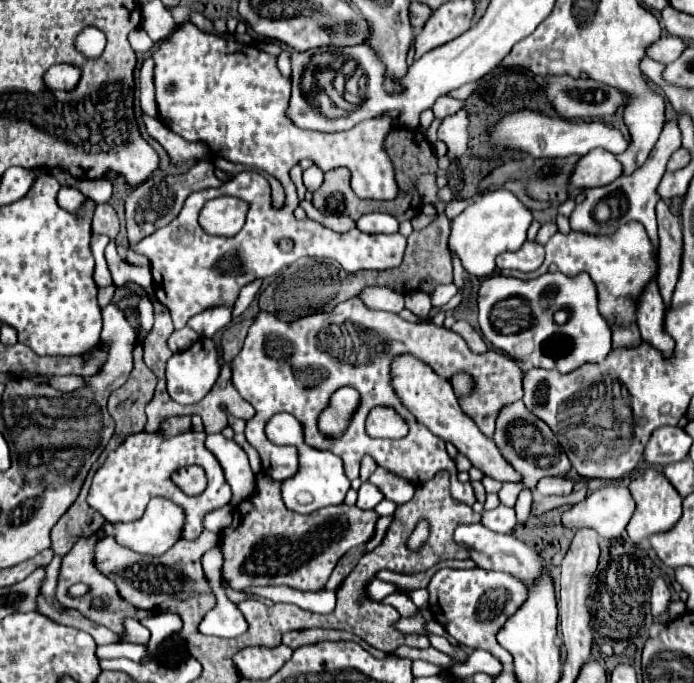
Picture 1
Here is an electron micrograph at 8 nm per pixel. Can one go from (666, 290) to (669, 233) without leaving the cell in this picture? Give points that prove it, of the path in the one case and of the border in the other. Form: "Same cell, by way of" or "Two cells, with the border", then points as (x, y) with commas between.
Same cell, by way of (663, 261)

